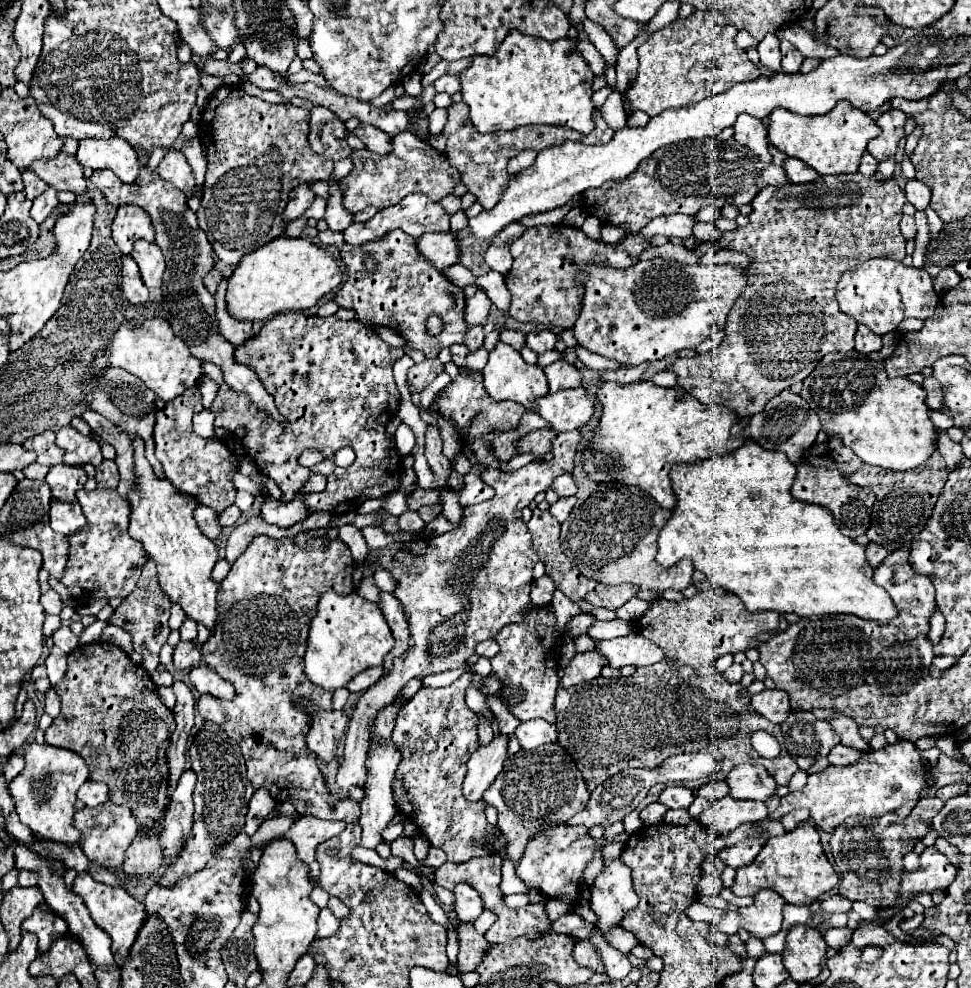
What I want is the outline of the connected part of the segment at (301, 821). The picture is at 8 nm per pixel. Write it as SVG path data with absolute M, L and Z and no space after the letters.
M302 815L294 821L294 825L282 835L284 839L292 841L300 860L310 867L310 883L316 887L320 867L315 859L316 850L320 843L328 841L330 837L342 833L346 825L342 821L322 821L312 815Z

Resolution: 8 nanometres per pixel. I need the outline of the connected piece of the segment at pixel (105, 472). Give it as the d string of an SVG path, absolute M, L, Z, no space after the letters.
M102 461L102 465L96 467L96 483L98 487L116 489L118 487L118 467L114 461Z

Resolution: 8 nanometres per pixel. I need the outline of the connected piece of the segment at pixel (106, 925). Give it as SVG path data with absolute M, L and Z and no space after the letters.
M78 873L76 881L74 881L74 893L76 893L78 897L82 897L86 909L90 911L90 915L92 915L92 919L94 919L94 923L96 923L102 931L106 931L106 933L110 935L114 961L116 961L118 967L122 967L124 961L126 961L126 957L128 957L128 953L130 953L132 943L134 943L136 937L138 937L138 931L142 929L142 925L144 925L144 921L146 921L146 917L148 917L146 907L144 907L140 901L136 901L124 887L120 887L120 885L110 887L110 885L98 883L98 881L94 881L88 873Z

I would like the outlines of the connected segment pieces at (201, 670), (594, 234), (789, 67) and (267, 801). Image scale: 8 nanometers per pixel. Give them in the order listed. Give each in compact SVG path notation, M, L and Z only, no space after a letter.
M206 665L190 669L190 681L194 689L202 695L212 695L218 699L232 699L234 697L234 685L226 679L222 679L216 671L210 671Z
M590 215L590 217L584 221L584 225L582 225L582 231L584 231L586 235L590 235L590 239L602 241L602 237L600 237L600 221L598 221L598 217Z
M784 39L780 43L780 49L782 49L782 71L784 73L798 73L800 65L804 61L802 53L798 53L798 49L794 49L794 45L790 45Z
M266 789L254 791L250 807L248 807L248 815L246 815L246 825L244 825L244 831L246 831L248 837L252 837L258 831L258 827L266 821L268 813L274 807L276 807L276 803L274 803L274 799L270 797L270 793Z

